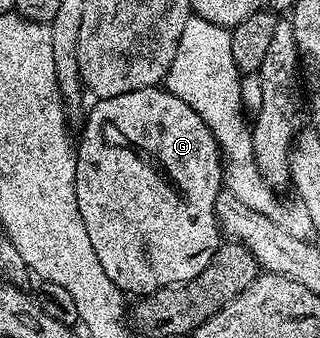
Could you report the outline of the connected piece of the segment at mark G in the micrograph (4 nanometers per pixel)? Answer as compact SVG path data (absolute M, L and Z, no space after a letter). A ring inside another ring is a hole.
M156 86L133 90L129 94L117 94L117 98L96 99L87 121L83 124L83 133L77 136L74 145L75 154L75 189L77 190L77 210L81 210L81 222L85 222L85 230L89 230L89 242L93 242L93 254L97 254L97 262L101 262L101 270L105 270L108 278L125 294L133 294L138 298L147 296L150 292L156 292L162 288L171 288L175 284L184 284L205 266L213 258L213 254L219 249L221 233L219 231L219 214L215 207L220 192L225 188L225 175L223 166L224 157L219 155L219 147L205 122L201 122L201 114L193 110L181 98L177 98L166 87Z

